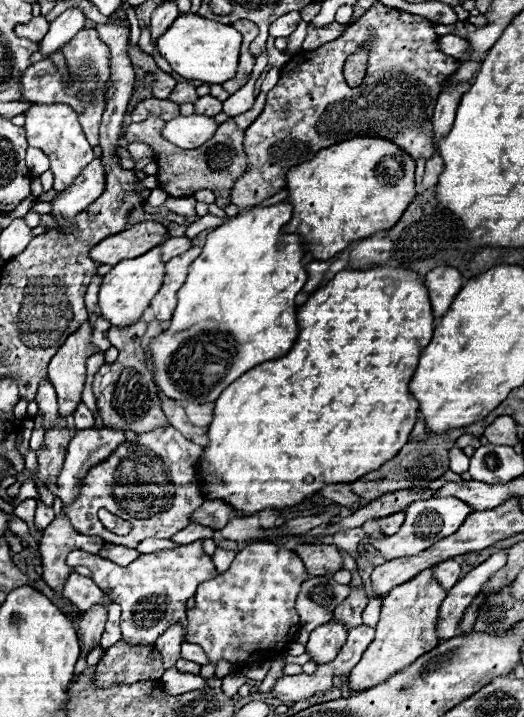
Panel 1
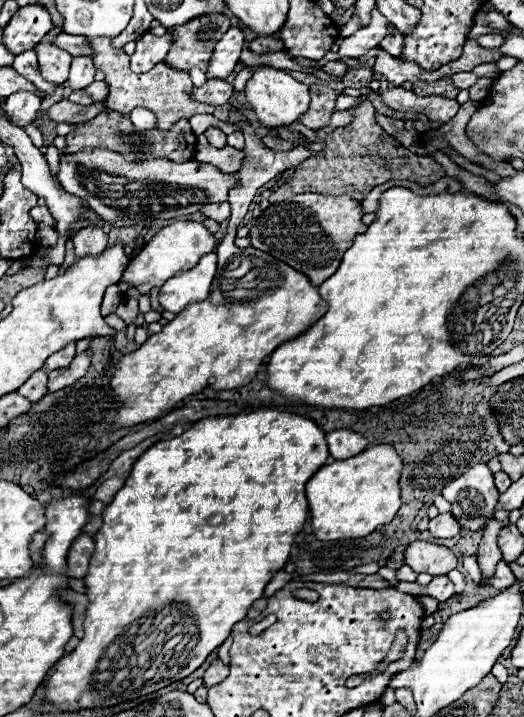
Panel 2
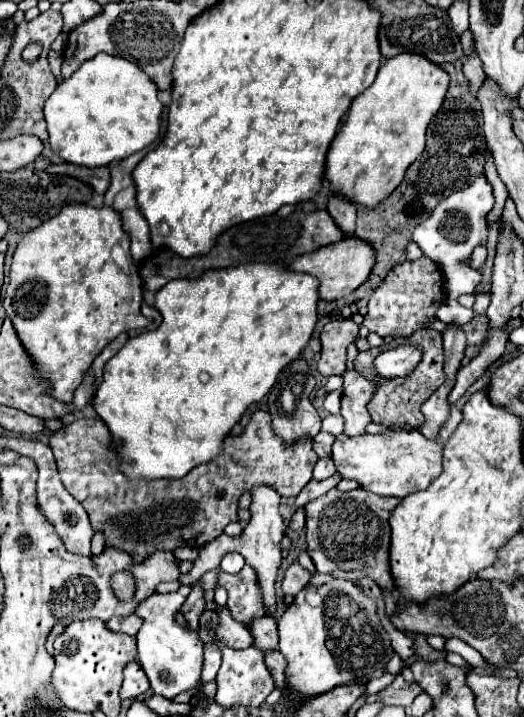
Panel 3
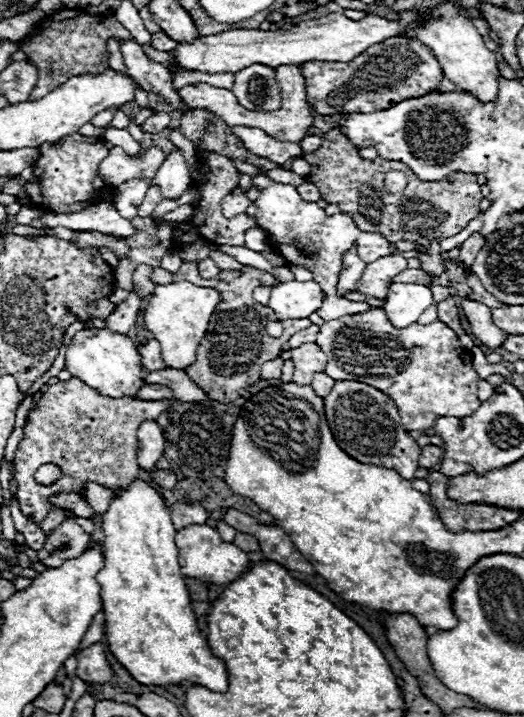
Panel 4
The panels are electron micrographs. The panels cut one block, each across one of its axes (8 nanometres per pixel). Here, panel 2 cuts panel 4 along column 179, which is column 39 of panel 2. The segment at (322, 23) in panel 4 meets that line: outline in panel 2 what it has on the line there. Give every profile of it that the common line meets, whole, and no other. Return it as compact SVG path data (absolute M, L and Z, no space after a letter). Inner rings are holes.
M54 28L44 36L44 40L36 46L36 54L38 54L42 78L60 86L68 80L72 56L52 44L52 36L56 36L56 32L60 32L60 28Z

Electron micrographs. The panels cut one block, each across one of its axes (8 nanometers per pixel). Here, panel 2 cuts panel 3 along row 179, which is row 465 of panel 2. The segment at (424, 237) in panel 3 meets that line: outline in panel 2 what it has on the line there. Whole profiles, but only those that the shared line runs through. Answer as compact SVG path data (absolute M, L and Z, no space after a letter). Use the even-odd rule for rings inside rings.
M476 464L464 476L456 478L442 496L452 502L452 514L468 532L478 532L492 516L498 504L498 492L492 484L492 472L486 464Z

